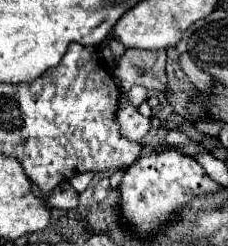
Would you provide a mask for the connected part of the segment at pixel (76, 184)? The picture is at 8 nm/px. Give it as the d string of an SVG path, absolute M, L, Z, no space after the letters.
M77 172L75 176L71 176L71 180L67 180L67 184L75 190L75 192L83 192L95 178L95 172Z

